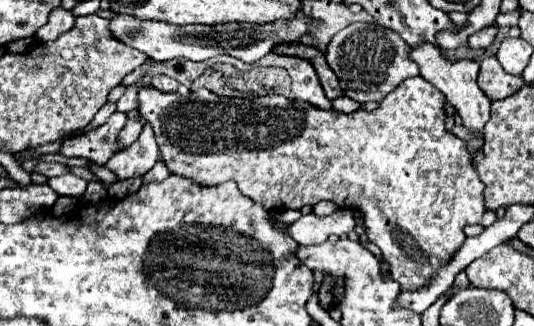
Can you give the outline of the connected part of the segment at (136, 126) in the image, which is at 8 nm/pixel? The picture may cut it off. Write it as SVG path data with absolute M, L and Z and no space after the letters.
M128 120L122 132L118 134L118 146L120 148L130 146L140 136L140 132L142 132L142 120Z

